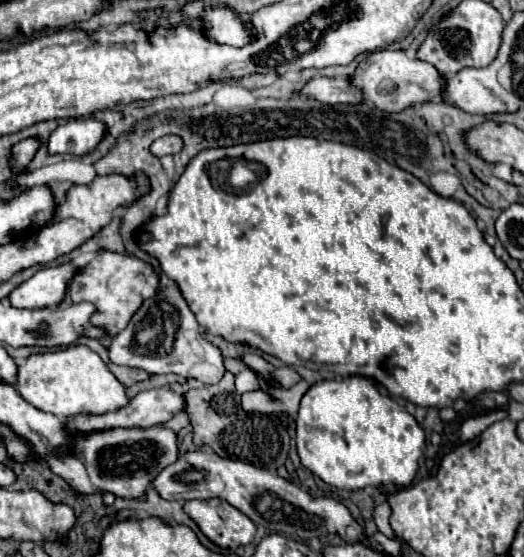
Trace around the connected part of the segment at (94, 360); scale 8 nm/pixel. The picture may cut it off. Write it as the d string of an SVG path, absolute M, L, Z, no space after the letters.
M84 344L68 346L56 352L30 354L26 362L18 366L16 390L26 402L42 412L56 414L62 422L80 412L104 414L128 404L124 386L116 380L100 356Z

